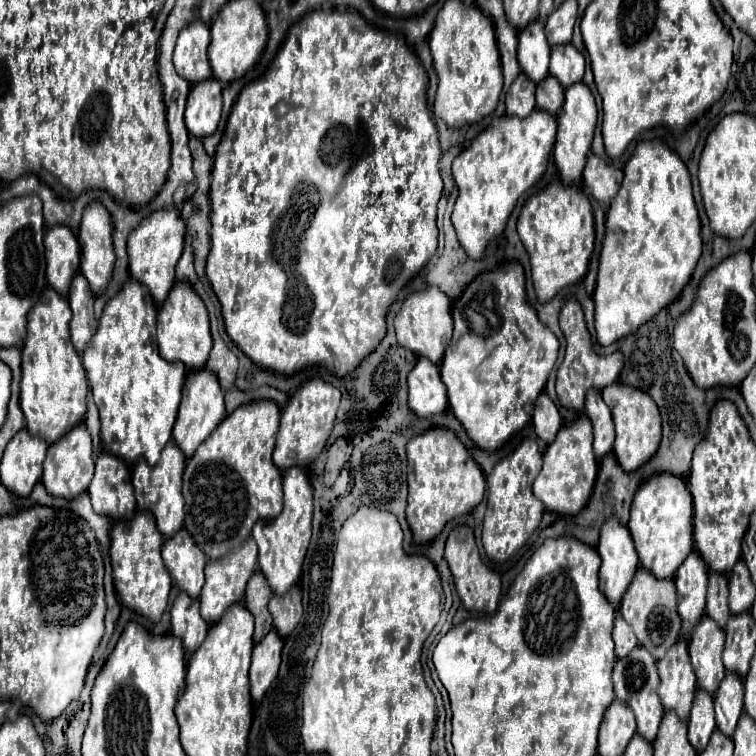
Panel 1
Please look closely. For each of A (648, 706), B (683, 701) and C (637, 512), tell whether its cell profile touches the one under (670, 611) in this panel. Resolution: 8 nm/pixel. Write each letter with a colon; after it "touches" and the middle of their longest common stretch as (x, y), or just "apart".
A: touches (649, 651)
B: touches (669, 648)
C: touches (655, 575)

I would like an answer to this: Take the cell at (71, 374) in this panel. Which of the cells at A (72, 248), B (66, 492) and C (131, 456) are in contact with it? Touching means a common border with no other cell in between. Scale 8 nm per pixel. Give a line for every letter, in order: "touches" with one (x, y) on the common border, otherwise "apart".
A: touches (57, 291)
B: touches (65, 432)
C: touches (85, 375)

